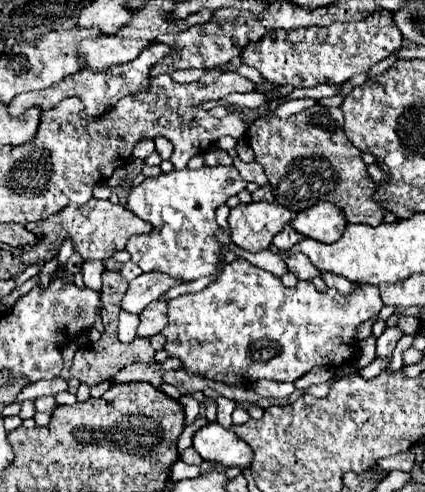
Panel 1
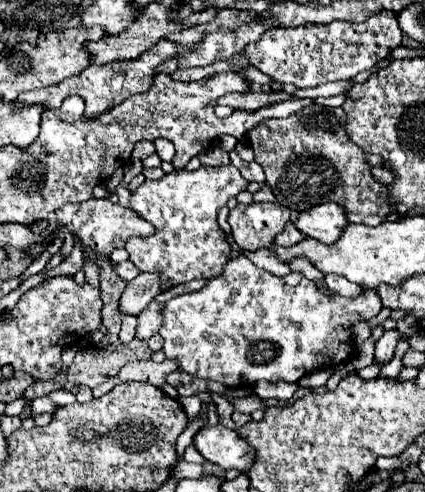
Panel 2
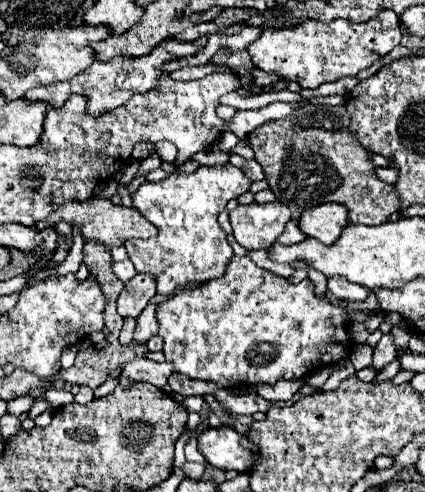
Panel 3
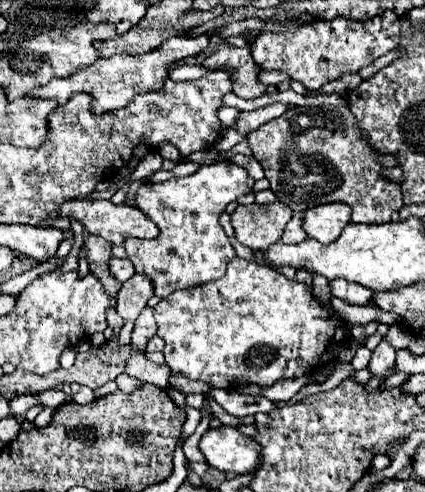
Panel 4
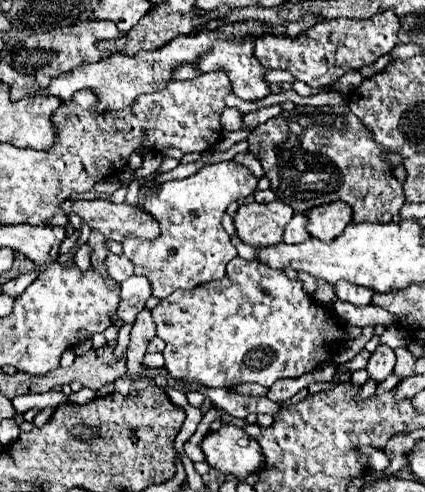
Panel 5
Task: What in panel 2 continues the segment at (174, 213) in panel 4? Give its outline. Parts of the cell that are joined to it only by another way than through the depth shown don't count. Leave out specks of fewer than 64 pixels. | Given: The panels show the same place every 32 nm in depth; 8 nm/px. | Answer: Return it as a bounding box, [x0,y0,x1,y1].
[124,164,248,292]

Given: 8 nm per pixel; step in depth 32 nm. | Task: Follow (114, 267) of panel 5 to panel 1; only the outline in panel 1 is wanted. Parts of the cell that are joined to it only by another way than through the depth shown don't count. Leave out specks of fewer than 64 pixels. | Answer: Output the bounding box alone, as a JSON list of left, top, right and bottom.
[118,260,142,282]

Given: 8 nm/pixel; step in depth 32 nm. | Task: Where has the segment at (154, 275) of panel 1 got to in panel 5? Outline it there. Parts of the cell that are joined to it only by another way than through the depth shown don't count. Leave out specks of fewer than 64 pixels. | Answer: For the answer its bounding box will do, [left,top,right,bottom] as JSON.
[116,276,152,324]

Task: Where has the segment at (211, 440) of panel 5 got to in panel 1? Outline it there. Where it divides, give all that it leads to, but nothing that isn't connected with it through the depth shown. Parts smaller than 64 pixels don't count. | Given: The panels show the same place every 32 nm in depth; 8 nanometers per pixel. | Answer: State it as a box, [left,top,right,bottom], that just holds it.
[194,424,252,470]

